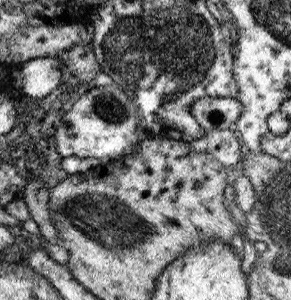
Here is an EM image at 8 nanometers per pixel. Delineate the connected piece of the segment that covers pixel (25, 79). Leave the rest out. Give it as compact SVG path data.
M35 58L27 62L21 62L21 69L18 69L19 81L21 82L22 91L31 98L44 98L50 95L58 84L61 82L60 66L62 60L52 58Z

